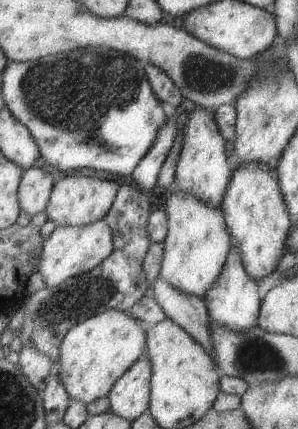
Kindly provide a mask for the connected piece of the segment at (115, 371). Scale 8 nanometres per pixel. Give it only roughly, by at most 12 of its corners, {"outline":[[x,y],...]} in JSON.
{"outline":[[127,312],[69,328],[54,371],[90,403],[143,356],[146,333]]}

